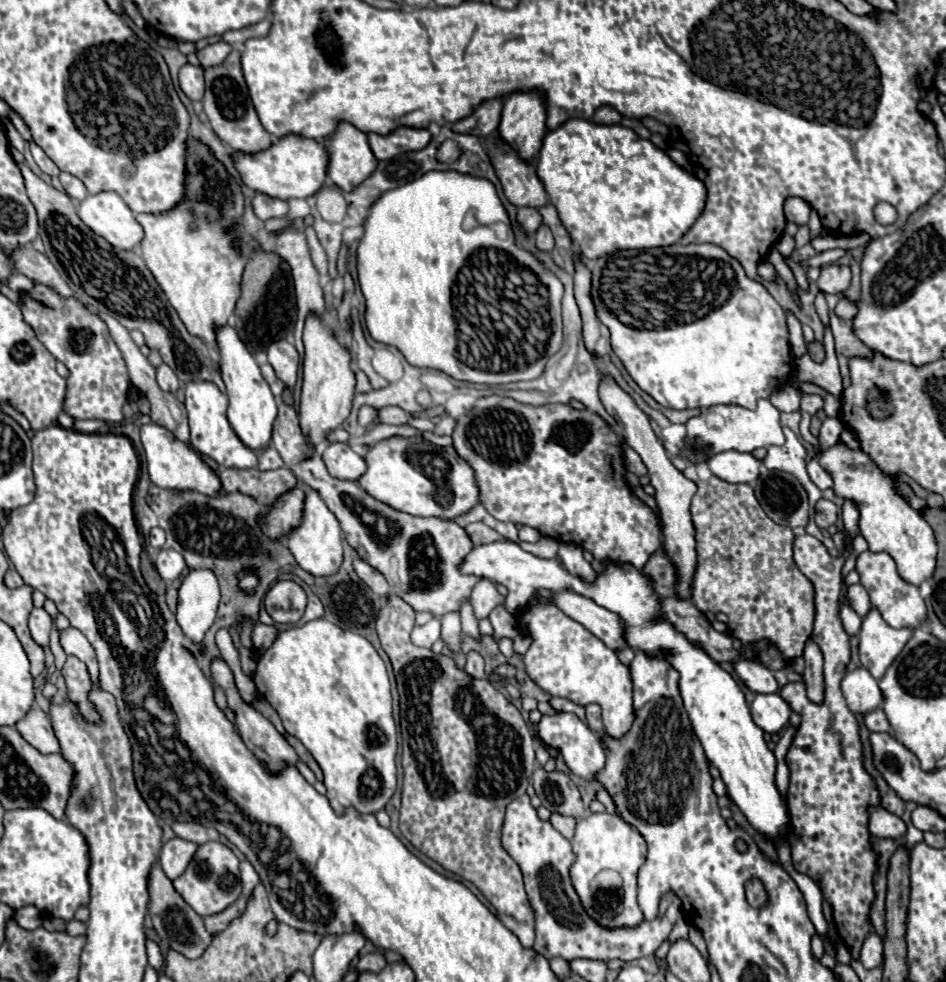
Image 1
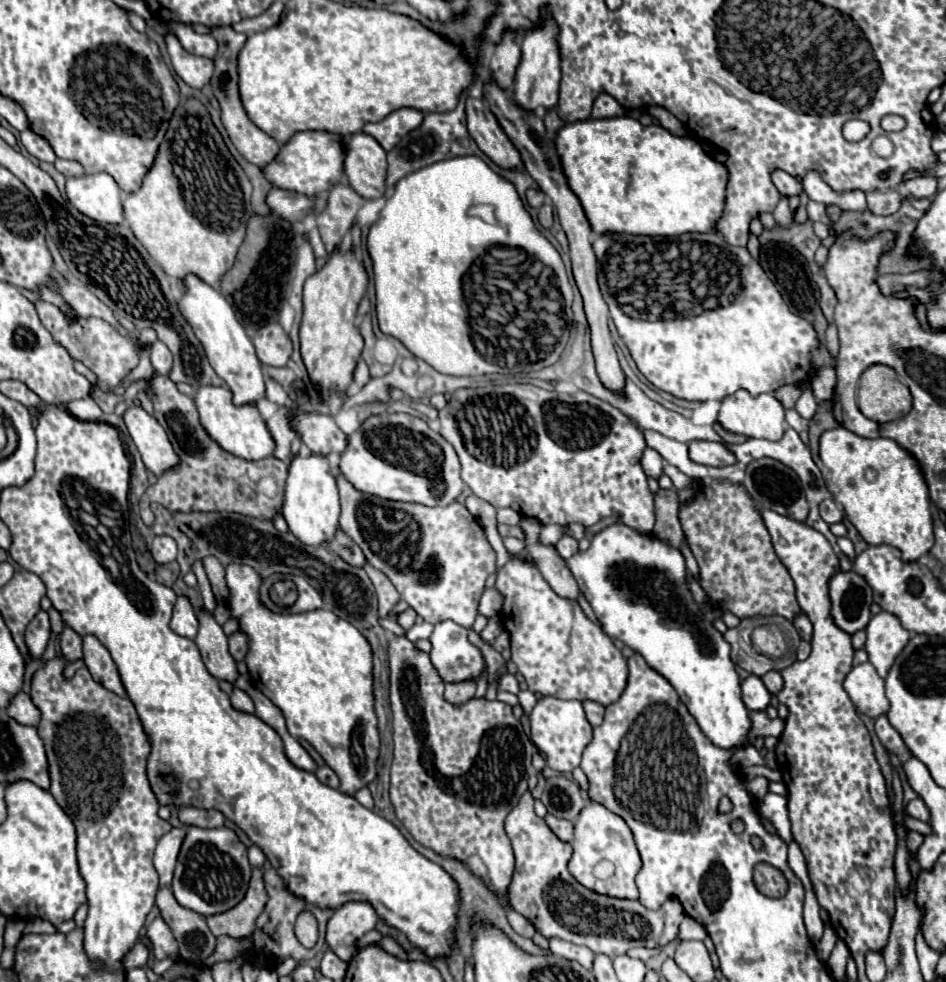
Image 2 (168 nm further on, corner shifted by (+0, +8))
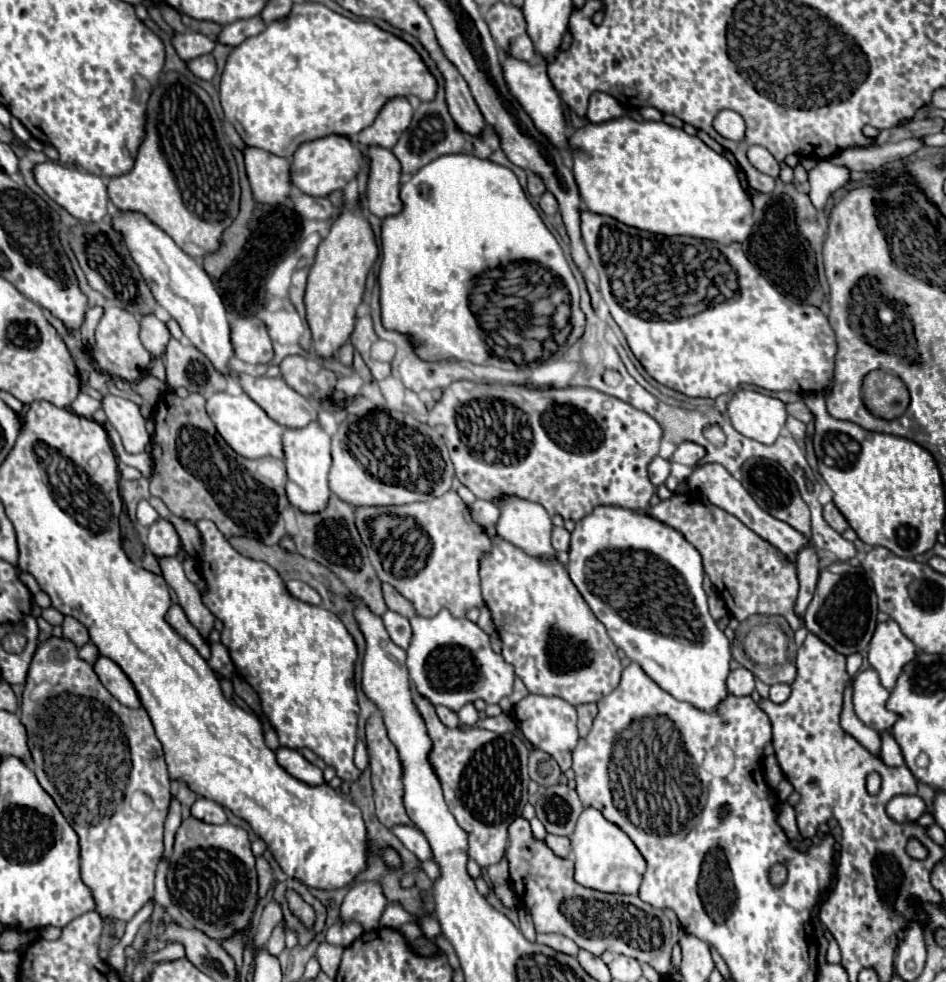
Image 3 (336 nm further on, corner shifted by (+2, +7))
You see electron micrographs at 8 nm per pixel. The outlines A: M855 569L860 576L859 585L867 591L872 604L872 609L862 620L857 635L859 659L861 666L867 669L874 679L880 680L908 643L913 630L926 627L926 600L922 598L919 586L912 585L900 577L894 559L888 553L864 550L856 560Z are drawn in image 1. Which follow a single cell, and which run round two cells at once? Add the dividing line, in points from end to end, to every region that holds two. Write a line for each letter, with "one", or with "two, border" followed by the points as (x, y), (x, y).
A: two, border (872, 608), (879, 613), (885, 622), (894, 628), (906, 627), (912, 630)

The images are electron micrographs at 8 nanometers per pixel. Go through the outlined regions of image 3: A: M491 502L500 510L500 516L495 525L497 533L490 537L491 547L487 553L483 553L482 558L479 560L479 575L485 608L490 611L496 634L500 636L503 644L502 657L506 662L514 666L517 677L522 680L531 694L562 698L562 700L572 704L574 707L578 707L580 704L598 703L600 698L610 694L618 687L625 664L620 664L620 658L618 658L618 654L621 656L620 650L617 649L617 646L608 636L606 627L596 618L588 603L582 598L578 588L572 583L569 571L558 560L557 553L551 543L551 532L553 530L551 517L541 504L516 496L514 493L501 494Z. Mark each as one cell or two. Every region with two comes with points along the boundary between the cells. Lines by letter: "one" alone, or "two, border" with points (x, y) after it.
A: two, border (497, 533), (531, 555), (543, 558), (556, 557)

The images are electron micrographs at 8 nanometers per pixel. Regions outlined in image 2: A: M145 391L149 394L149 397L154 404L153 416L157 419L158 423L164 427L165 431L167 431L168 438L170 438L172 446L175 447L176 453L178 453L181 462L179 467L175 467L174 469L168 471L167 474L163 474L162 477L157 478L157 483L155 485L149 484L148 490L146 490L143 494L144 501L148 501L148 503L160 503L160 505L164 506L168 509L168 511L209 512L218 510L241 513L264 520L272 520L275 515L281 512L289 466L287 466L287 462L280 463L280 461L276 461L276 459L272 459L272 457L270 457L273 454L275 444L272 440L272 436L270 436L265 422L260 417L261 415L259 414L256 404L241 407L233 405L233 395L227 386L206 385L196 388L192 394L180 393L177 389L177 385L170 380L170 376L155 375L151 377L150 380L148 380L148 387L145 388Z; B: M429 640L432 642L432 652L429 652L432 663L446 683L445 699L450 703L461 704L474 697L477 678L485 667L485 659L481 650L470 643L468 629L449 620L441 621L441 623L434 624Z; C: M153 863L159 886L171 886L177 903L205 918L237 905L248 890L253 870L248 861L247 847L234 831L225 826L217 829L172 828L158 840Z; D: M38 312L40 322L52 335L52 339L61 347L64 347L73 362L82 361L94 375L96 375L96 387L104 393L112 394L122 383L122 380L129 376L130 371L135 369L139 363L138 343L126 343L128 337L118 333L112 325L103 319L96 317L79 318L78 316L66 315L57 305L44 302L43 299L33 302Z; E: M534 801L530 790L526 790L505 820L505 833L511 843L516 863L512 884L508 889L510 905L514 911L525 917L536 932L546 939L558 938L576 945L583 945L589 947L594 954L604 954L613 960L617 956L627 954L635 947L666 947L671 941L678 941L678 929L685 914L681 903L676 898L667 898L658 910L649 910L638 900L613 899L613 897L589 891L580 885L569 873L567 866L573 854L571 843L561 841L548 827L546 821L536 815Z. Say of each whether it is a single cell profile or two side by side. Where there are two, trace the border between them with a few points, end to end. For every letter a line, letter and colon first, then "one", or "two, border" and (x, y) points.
A: two, border (190, 394), (200, 425), (230, 454), (245, 460), (269, 457)
B: two, border (476, 678), (470, 676), (462, 680), (448, 681), (446, 683)
C: two, border (187, 828), (177, 854), (177, 861), (170, 882), (171, 885)
D: one
E: one

